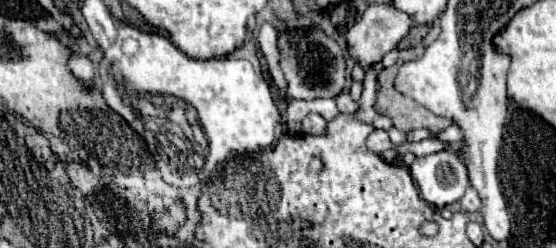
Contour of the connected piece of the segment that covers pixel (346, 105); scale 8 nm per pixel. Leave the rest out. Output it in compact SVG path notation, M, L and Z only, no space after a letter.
M340 94L340 96L336 98L336 104L338 104L338 110L344 112L344 114L352 114L352 112L358 108L358 102L354 102L354 100L350 98L350 94Z

